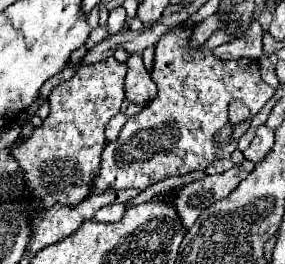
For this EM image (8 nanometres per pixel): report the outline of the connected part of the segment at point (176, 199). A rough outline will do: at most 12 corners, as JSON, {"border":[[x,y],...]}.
{"border":[[244,161],[164,193],[188,231],[206,207],[250,175]]}

